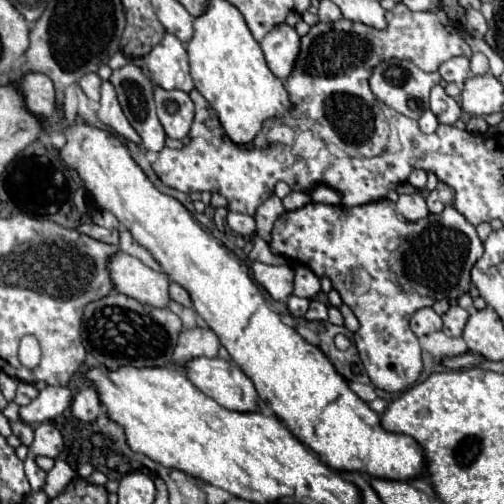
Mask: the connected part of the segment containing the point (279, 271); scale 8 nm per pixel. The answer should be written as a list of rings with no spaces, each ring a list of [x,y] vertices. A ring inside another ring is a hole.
[[[253,263],[251,271],[253,271],[257,283],[263,285],[275,301],[285,301],[293,293],[293,269],[291,267]]]

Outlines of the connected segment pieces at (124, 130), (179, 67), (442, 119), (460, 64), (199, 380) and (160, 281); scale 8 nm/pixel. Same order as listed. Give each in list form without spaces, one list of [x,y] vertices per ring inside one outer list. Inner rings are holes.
[[[103,81],[103,85],[101,85],[101,101],[99,103],[101,103],[101,107],[97,111],[99,119],[107,127],[111,127],[117,135],[125,137],[127,141],[133,141],[133,143],[141,145],[141,137],[131,127],[131,123],[127,121],[127,117],[123,115],[121,107],[119,107],[119,101],[117,101],[117,95],[115,95],[115,89],[113,89],[113,85],[109,81]]]
[[[171,33],[163,37],[163,41],[153,47],[153,51],[145,57],[151,81],[161,89],[179,89],[191,93],[195,89],[193,79],[189,75],[189,61],[185,45]]]
[[[435,85],[431,89],[431,111],[435,113],[439,123],[445,125],[453,125],[461,115],[459,103],[453,97],[449,97],[441,85]]]
[[[455,57],[455,59],[447,61],[447,63],[443,63],[439,67],[439,73],[441,73],[441,77],[445,81],[453,81],[457,85],[463,85],[465,79],[469,77],[469,63],[471,61],[467,57]]]
[[[221,357],[191,359],[183,369],[191,383],[225,409],[251,413],[259,411],[259,395],[245,373],[233,375],[233,365]]]
[[[117,253],[111,257],[109,273],[119,293],[133,297],[149,307],[167,307],[169,277],[165,273],[153,271],[137,257],[127,253]]]

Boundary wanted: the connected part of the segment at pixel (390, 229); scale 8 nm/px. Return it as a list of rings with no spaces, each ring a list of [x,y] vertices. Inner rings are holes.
[[[389,199],[359,207],[329,207],[323,203],[309,203],[301,209],[287,211],[275,221],[269,249],[275,255],[283,255],[307,265],[319,279],[321,275],[331,279],[333,289],[339,291],[343,303],[355,313],[355,317],[361,323],[361,329],[355,333],[355,345],[369,379],[383,391],[405,391],[409,385],[417,381],[423,369],[419,341],[415,333],[409,329],[411,315],[417,309],[433,307],[433,303],[439,299],[455,303],[461,295],[465,295],[471,287],[471,267],[483,255],[483,243],[477,237],[475,227],[455,207],[443,209],[441,215],[431,213],[427,219],[407,223],[407,219],[399,217],[399,213],[393,207],[393,201]]]

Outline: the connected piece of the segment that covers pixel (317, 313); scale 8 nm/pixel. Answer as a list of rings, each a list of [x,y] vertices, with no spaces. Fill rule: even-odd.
[[[311,299],[311,305],[309,305],[305,319],[307,321],[327,321],[327,305],[323,305],[317,299]]]

